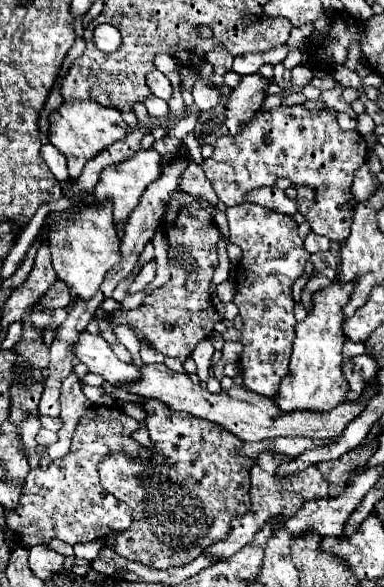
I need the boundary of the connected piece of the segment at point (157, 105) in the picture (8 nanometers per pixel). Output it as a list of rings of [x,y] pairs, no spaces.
[[[149,96],[145,100],[145,106],[147,106],[147,112],[151,118],[159,120],[159,122],[167,122],[171,118],[171,112],[167,108],[167,102],[165,100],[159,100],[157,96]]]

